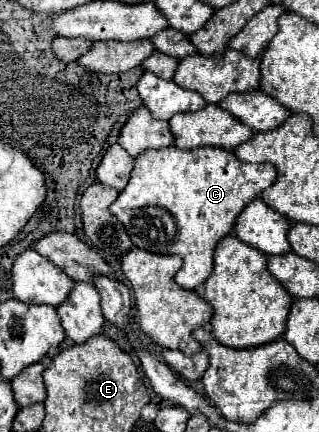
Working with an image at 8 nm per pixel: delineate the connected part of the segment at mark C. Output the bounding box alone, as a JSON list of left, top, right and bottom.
[110,146,276,290]

